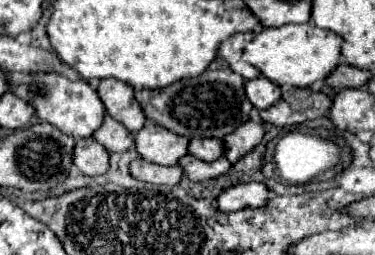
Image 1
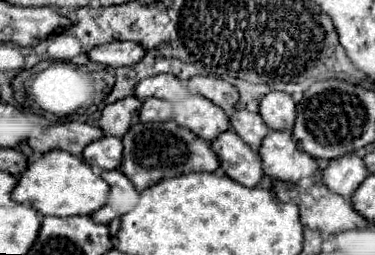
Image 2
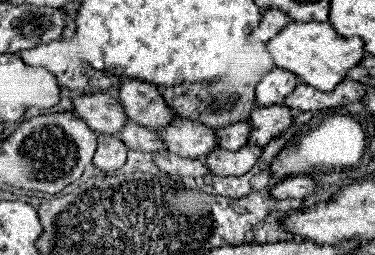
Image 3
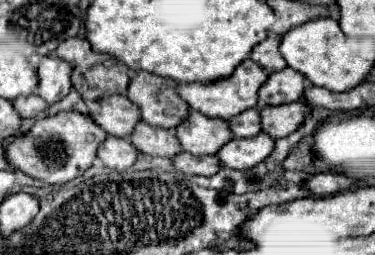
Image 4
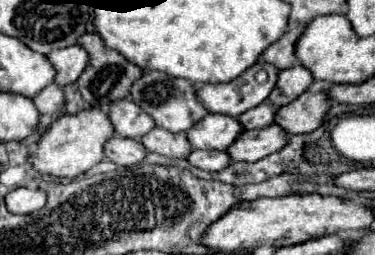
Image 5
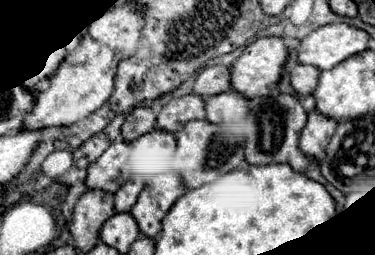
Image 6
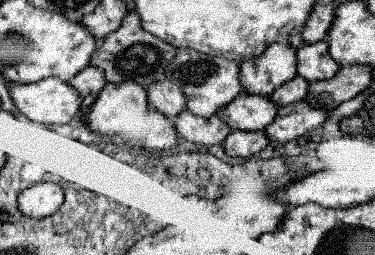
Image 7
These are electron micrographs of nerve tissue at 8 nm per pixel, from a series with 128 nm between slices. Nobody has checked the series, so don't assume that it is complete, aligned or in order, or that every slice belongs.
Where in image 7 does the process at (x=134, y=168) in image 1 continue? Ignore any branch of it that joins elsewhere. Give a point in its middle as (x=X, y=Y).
(x=239, y=143)

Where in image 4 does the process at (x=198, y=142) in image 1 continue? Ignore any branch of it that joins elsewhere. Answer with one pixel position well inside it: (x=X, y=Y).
(x=248, y=124)

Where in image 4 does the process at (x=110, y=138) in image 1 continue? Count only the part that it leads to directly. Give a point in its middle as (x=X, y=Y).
(x=148, y=140)

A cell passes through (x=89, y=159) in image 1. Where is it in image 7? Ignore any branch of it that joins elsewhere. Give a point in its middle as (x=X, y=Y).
(x=157, y=129)

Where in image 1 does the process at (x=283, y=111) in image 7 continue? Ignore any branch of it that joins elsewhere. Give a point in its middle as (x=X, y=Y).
(x=196, y=170)

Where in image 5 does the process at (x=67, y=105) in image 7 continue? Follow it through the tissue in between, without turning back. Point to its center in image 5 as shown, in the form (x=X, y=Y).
(x=6, y=116)

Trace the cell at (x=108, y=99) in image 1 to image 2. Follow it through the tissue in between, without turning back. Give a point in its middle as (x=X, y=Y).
(x=237, y=160)

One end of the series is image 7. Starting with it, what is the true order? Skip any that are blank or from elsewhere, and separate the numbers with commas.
7, 6, 5, 4, 3, 2, 1

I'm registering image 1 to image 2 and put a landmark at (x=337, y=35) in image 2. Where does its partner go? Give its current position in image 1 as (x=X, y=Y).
(x=50, y=237)

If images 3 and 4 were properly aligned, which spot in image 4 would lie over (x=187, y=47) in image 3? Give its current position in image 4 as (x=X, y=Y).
(x=185, y=47)

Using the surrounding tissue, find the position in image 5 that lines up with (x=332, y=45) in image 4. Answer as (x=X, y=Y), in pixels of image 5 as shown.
(x=334, y=44)

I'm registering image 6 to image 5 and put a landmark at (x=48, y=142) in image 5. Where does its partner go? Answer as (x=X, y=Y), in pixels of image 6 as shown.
(x=296, y=40)

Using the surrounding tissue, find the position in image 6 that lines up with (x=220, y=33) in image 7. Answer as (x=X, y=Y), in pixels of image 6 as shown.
(x=207, y=214)

